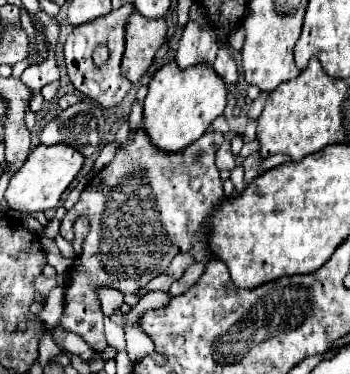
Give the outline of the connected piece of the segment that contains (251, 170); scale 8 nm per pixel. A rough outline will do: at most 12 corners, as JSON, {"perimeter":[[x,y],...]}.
{"perimeter":[[258,152],[244,158],[244,180],[250,182],[266,170],[290,162],[286,154],[262,158]]}

